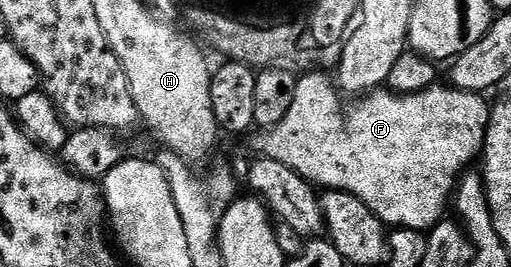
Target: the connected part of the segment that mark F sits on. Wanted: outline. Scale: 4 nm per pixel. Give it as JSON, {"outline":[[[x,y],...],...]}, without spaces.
{"outline":[[[310,71],[302,74],[295,85],[295,101],[291,101],[291,109],[287,109],[287,117],[283,117],[283,121],[279,121],[279,125],[268,128],[264,132],[265,135],[265,151],[264,158],[280,161],[281,164],[287,165],[287,169],[291,169],[295,173],[299,173],[308,183],[313,184],[317,189],[328,189],[331,191],[346,191],[355,197],[359,197],[359,201],[363,201],[363,205],[367,205],[367,209],[371,209],[371,213],[375,213],[381,222],[390,228],[396,229],[406,227],[407,229],[415,229],[416,231],[424,231],[426,233],[433,230],[436,223],[446,218],[447,211],[445,206],[450,206],[451,200],[454,198],[457,184],[462,175],[470,170],[469,167],[473,163],[473,158],[480,156],[485,150],[485,134],[489,128],[489,117],[491,114],[490,104],[485,104],[486,96],[475,91],[460,91],[459,88],[452,85],[434,85],[423,89],[419,93],[411,93],[410,95],[399,95],[388,89],[378,89],[370,91],[364,97],[358,98],[357,103],[349,112],[346,113],[341,108],[342,92],[339,90],[336,82],[332,78],[328,79],[325,71]]]}

